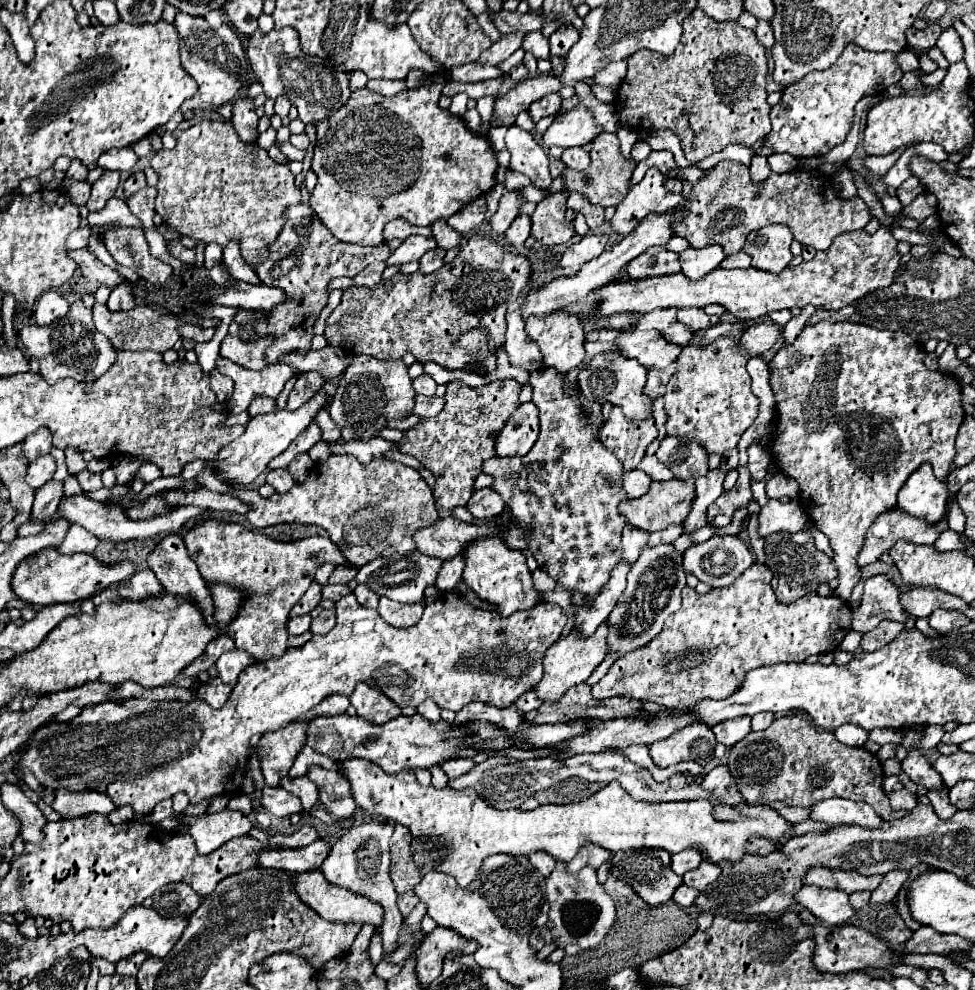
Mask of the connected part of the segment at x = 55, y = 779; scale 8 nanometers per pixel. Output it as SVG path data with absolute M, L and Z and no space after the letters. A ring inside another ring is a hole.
M450 591L440 593L428 603L422 619L414 627L398 629L388 625L378 611L362 607L354 593L350 593L336 603L336 627L330 633L314 635L304 647L286 649L280 659L268 659L244 669L222 709L212 709L202 699L192 703L130 699L126 703L84 707L82 713L68 723L46 723L38 727L32 733L32 743L28 751L24 751L16 771L26 767L32 769L36 779L50 789L70 787L72 791L102 791L118 805L132 805L140 815L148 815L156 803L170 799L178 791L184 791L192 805L220 795L234 795L244 779L248 745L254 735L286 727L328 695L350 695L360 681L388 695L398 707L418 707L424 699L432 699L440 709L452 711L458 711L472 701L510 707L522 693L530 691L538 679L542 679L544 653L562 637L566 619L562 607L544 601L532 609L500 617L496 611L482 611L470 605L464 595Z

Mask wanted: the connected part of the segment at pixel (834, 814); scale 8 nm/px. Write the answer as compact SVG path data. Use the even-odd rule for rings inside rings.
M822 799L808 807L812 821L822 821L828 825L856 823L862 827L880 827L882 819L874 813L868 803L858 803L850 799Z

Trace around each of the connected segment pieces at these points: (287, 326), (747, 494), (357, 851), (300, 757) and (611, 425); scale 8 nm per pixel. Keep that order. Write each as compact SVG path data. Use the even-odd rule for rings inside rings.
M308 203L286 207L286 223L278 239L270 245L270 255L262 259L262 263L254 263L252 269L260 277L262 285L278 287L286 291L290 299L286 303L278 303L278 307L270 311L258 309L252 321L240 323L240 339L244 343L250 343L272 337L270 347L264 351L268 365L280 363L282 355L288 355L290 351L304 355L312 345L314 323L328 303L328 283L336 277L356 277L370 263L386 261L390 253L392 251L386 243L376 247L360 247L334 239L334 235L318 221L314 209Z
M740 467L738 473L740 473L740 475L738 475L738 483L736 483L736 487L734 487L732 491L728 491L728 493L722 493L722 497L706 509L706 513L708 513L708 515L706 515L708 523L710 523L718 513L724 513L724 515L732 517L736 509L740 509L740 507L748 507L748 501L752 499L750 471L748 471L748 467Z
M368 821L356 827L350 827L332 847L330 855L326 857L324 865L322 865L322 873L326 875L326 879L334 885L346 887L354 893L360 893L376 903L380 903L386 911L386 919L382 923L382 927L378 929L382 935L382 943L384 943L384 955L394 953L398 949L398 935L400 935L400 927L404 917L398 911L396 905L396 891L394 885L388 877L390 871L390 855L388 855L388 841L392 837L394 831L394 823L388 821Z
M304 747L298 755L296 755L296 761L294 761L294 765L292 765L292 769L290 769L290 777L300 777L300 775L306 775L306 769L312 765L312 763L318 763L318 765L322 765L322 755L320 753L316 753L312 747Z
M614 407L608 423L600 431L600 441L608 447L624 465L626 471L636 469L636 465L646 455L646 447L658 437L654 417L644 419L642 423L630 423L622 415L620 407Z

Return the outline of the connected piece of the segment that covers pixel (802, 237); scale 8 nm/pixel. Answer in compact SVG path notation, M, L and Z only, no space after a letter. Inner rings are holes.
M720 161L716 167L706 171L702 179L694 183L692 193L682 209L688 209L690 213L674 223L674 235L684 237L694 249L722 245L726 255L742 251L750 231L774 223L788 225L796 241L822 251L832 245L834 237L846 231L864 229L872 219L860 197L842 199L834 189L832 177L826 177L826 173L820 169L772 173L766 181L754 183L748 167L736 161Z

